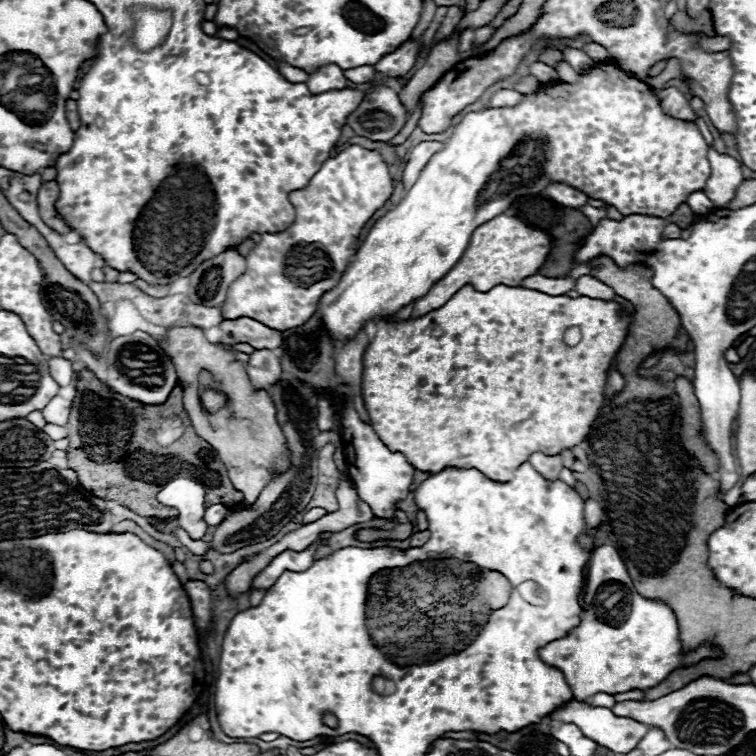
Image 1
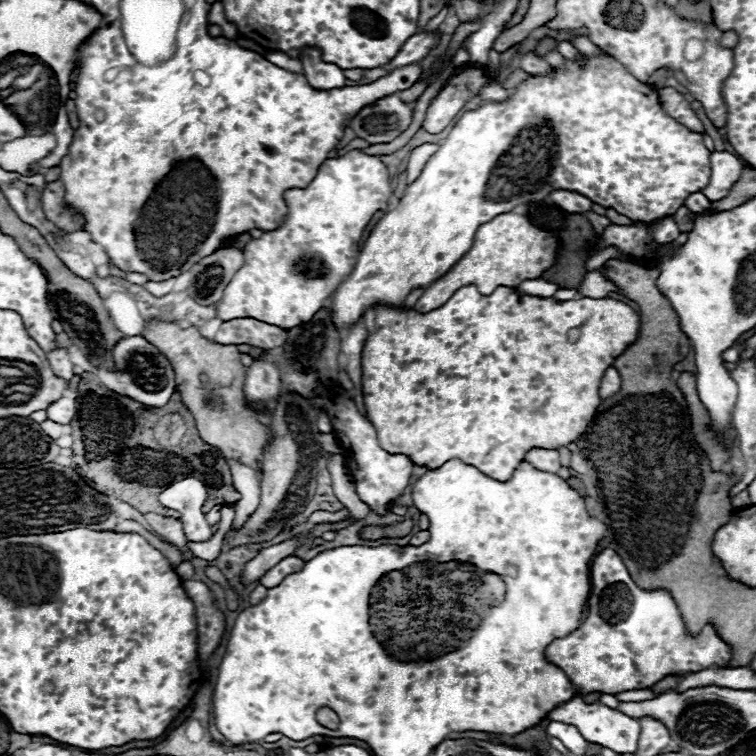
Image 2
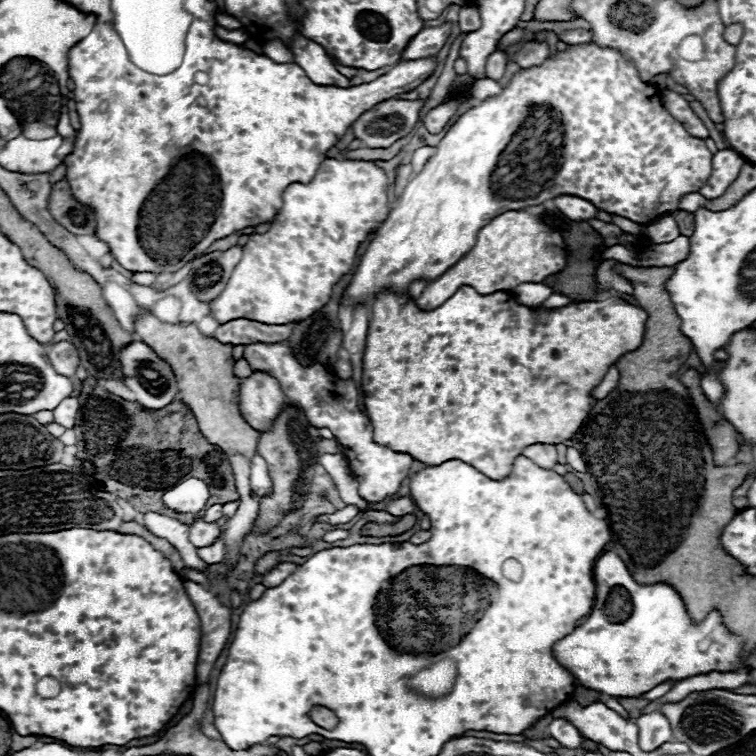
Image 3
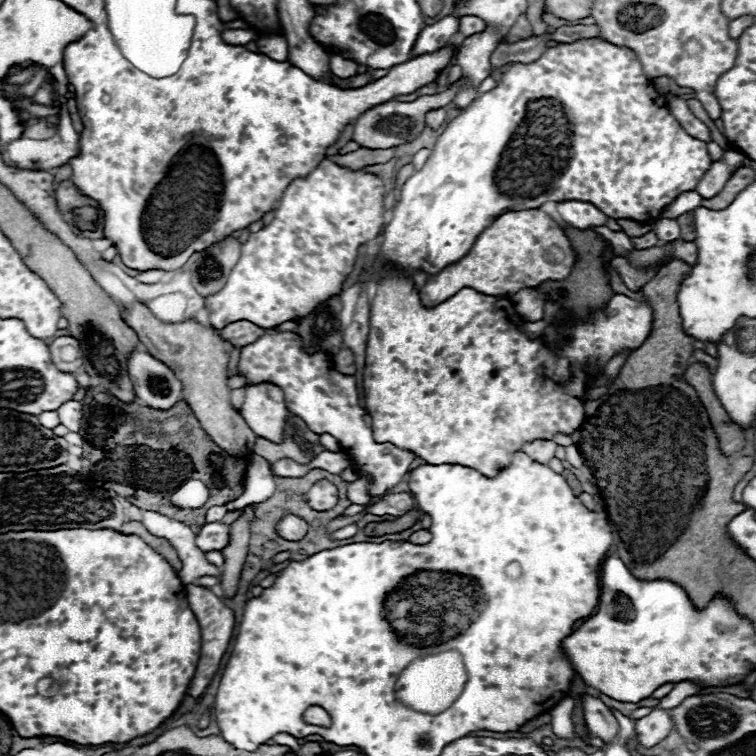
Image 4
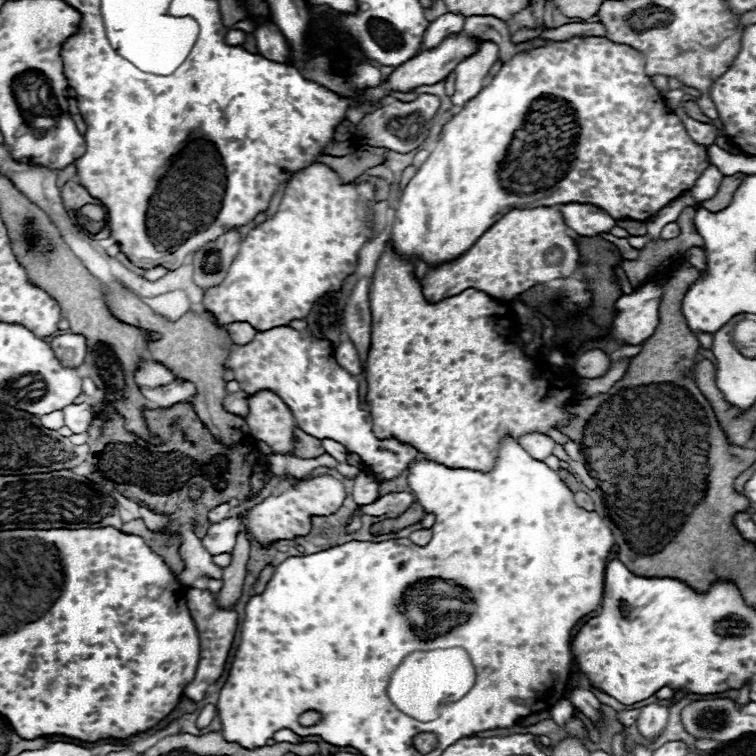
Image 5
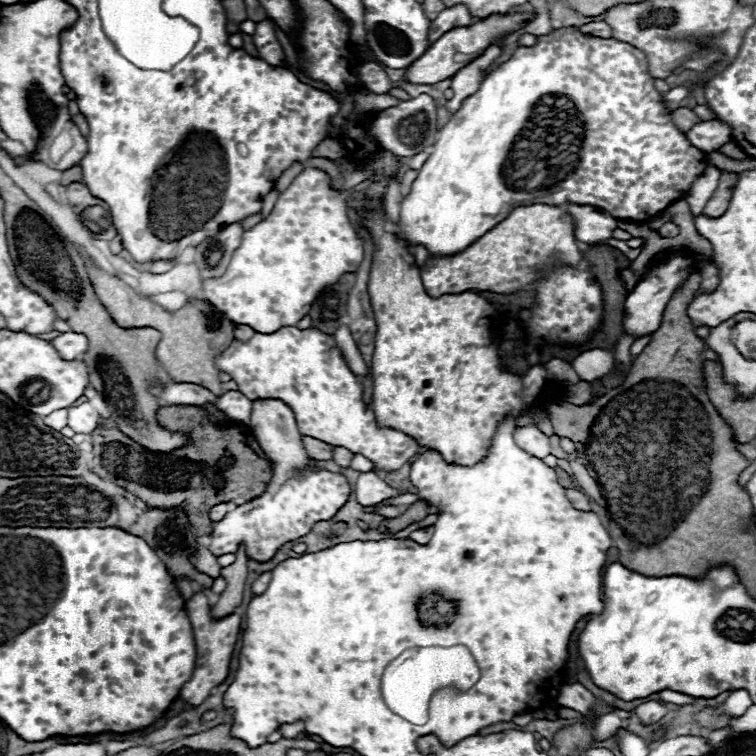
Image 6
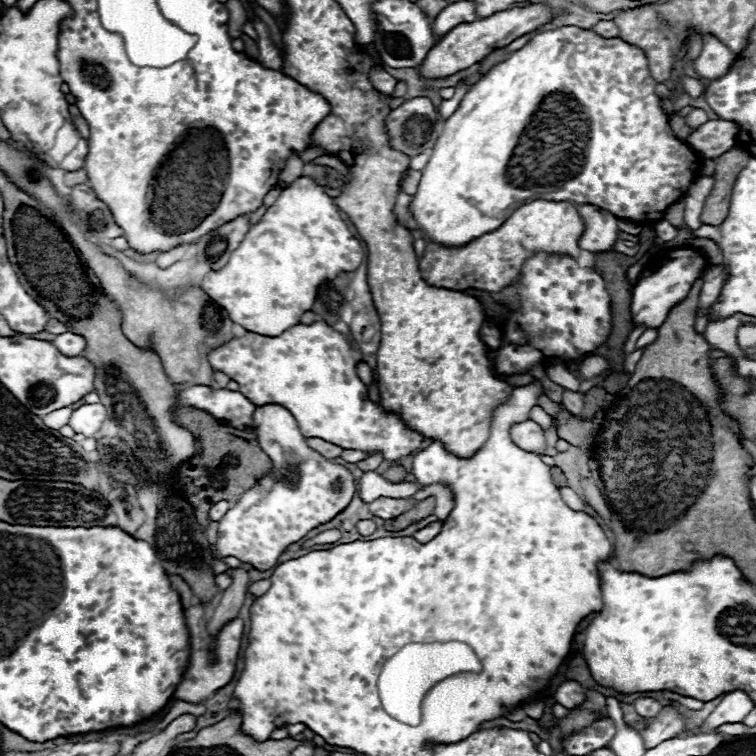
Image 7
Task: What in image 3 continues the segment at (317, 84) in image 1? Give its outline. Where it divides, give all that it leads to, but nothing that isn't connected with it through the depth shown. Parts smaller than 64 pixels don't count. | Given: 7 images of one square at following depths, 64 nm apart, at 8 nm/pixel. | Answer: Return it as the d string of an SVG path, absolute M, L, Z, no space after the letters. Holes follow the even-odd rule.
M298 36L294 40L294 48L290 48L296 56L296 64L306 72L306 76L318 84L318 86L338 86L348 88L348 78L344 78L336 66L328 60L322 46L306 40L304 36Z

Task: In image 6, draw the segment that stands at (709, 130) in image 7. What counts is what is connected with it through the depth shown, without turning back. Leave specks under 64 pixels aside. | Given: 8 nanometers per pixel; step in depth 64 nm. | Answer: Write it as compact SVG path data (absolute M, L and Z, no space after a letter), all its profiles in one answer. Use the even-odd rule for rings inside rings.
M718 120L700 122L700 124L694 124L688 130L688 140L696 148L702 148L706 154L710 154L712 150L730 142L730 128L724 122L718 122Z

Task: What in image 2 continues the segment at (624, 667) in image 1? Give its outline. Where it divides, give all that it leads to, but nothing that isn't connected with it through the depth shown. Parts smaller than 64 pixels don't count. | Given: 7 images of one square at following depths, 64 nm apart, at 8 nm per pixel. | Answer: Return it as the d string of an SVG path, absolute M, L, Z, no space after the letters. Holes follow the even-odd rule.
M604 548L594 556L590 564L590 580L592 588L588 596L588 610L584 622L568 636L554 640L544 652L548 662L556 664L566 672L568 680L580 696L590 692L618 694L626 690L644 690L652 688L656 682L670 674L690 674L706 670L712 664L726 666L730 662L730 646L718 638L712 626L706 626L696 638L688 636L680 612L670 594L664 590L640 590L630 578L622 558L612 548Z

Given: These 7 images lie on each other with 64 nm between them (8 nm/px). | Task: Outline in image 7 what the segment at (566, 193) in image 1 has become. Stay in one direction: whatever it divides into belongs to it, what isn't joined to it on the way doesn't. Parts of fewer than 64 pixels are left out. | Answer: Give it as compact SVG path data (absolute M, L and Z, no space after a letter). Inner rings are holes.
M592 204L576 206L576 210L584 220L584 232L578 240L580 248L586 248L590 252L612 250L614 242L618 240L618 218Z

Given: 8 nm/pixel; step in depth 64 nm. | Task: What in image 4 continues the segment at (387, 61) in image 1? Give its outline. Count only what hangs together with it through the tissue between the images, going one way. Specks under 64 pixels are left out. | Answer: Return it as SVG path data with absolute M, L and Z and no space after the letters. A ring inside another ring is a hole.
M446 16L446 18L442 18L440 22L436 22L436 24L432 24L432 26L426 26L426 28L418 34L418 38L416 38L416 42L414 42L414 48L412 48L412 52L410 52L410 58L422 56L422 54L432 54L432 52L444 48L446 42L450 40L450 36L458 32L458 24L460 24L458 18Z

